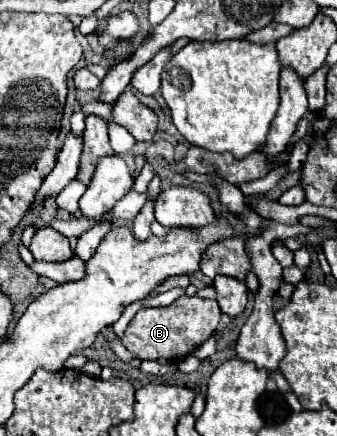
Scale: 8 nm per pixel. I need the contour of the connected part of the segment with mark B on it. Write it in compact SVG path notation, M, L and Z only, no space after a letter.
M182 295L168 307L140 309L126 327L122 343L130 353L134 353L140 359L168 359L178 363L188 355L192 355L208 337L212 337L218 323L220 323L220 309L214 299Z

